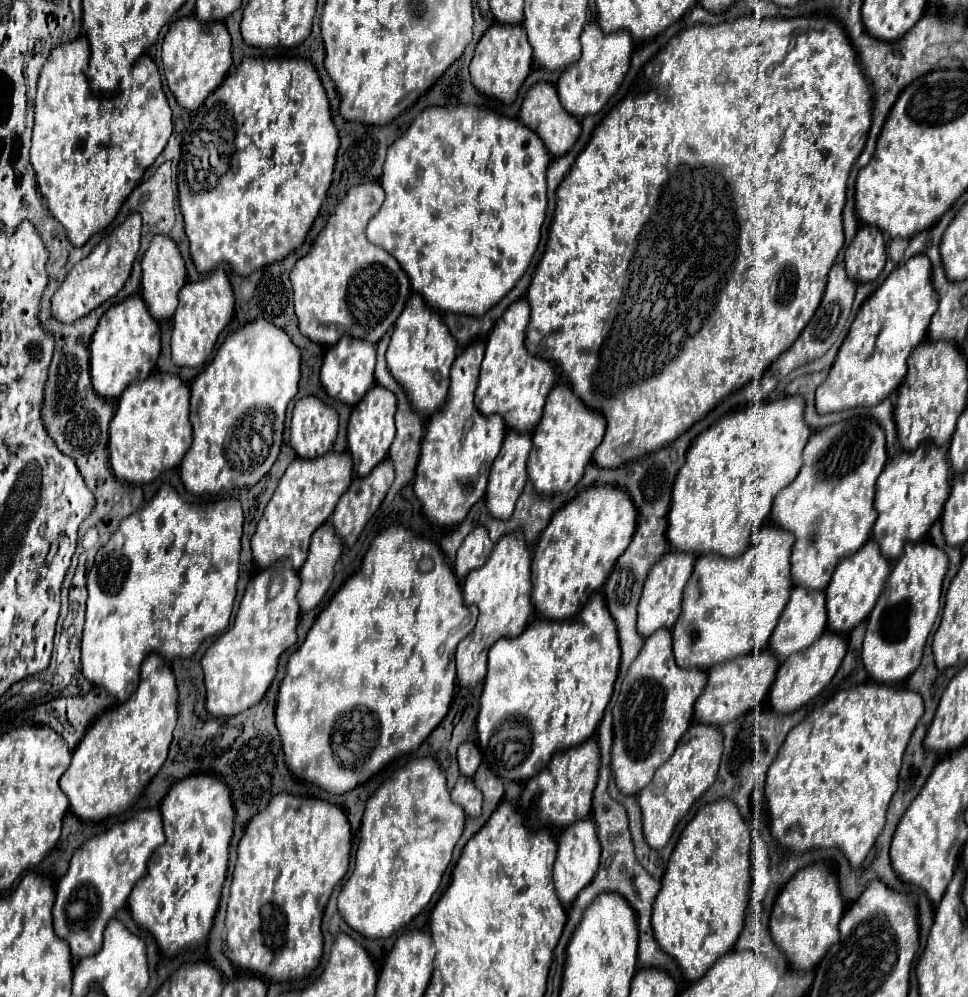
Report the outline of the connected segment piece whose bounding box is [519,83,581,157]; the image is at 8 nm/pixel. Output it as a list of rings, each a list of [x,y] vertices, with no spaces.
[[[535,83],[535,85],[527,91],[527,95],[525,95],[525,99],[523,99],[523,105],[521,105],[519,119],[521,119],[531,131],[535,131],[535,133],[543,139],[545,147],[549,149],[549,153],[551,153],[553,157],[565,155],[565,151],[569,151],[569,149],[573,147],[573,143],[577,141],[577,137],[579,137],[579,133],[581,133],[581,121],[579,121],[577,117],[569,115],[569,113],[561,107],[559,97],[557,97],[557,91],[555,91],[555,87],[553,87],[551,83]]]

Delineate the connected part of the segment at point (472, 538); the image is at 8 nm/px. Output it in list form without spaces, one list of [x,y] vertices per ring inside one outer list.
[[[477,525],[457,551],[455,575],[459,577],[459,581],[463,581],[469,571],[481,567],[481,563],[485,563],[491,549],[493,549],[493,541],[489,539],[489,531],[483,525]]]

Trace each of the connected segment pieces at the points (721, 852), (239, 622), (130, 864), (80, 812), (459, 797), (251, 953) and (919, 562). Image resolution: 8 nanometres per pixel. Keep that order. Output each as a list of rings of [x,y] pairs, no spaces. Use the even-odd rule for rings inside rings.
[[[717,799],[691,819],[669,857],[663,887],[653,905],[651,923],[655,939],[659,947],[679,963],[683,975],[689,981],[697,981],[721,955],[735,947],[745,925],[749,901],[751,827],[739,815],[739,809],[731,799]]]
[[[287,565],[285,571],[285,587],[277,597],[269,597],[271,585],[271,569],[259,571],[247,585],[245,595],[241,599],[235,621],[227,633],[223,633],[201,659],[201,667],[205,673],[207,687],[207,711],[211,715],[229,717],[237,715],[249,707],[253,707],[259,699],[263,699],[269,689],[277,661],[283,651],[287,651],[297,641],[297,621],[299,621],[299,603],[297,593],[301,587],[301,579],[297,579],[297,571]]]
[[[143,809],[143,811],[139,811],[139,815],[89,839],[75,851],[69,871],[61,877],[61,881],[57,885],[57,899],[53,905],[55,933],[69,943],[73,959],[83,959],[83,957],[95,955],[101,949],[103,931],[105,931],[107,921],[117,913],[117,909],[121,909],[125,905],[133,885],[145,875],[149,857],[155,853],[157,847],[161,847],[161,843],[165,843],[165,841],[163,841],[163,823],[161,823],[159,809]]]
[[[149,655],[141,665],[141,681],[137,691],[129,701],[117,705],[115,709],[101,715],[85,733],[77,749],[73,751],[73,759],[69,769],[61,777],[61,791],[69,797],[71,811],[83,821],[99,821],[107,815],[115,815],[125,811],[145,789],[145,785],[155,777],[161,765],[167,759],[167,751],[173,739],[173,729],[177,725],[177,683],[171,671],[171,665],[161,655]]]
[[[459,777],[459,781],[455,783],[455,787],[451,791],[451,799],[465,811],[465,815],[469,815],[469,817],[481,815],[483,795],[471,777]]]
[[[285,791],[275,795],[269,801],[269,807],[249,821],[237,847],[237,863],[223,931],[223,953],[235,967],[271,981],[285,981],[305,977],[319,965],[323,951],[323,909],[333,889],[349,871],[351,841],[351,825],[339,807],[327,801],[295,797]]]
[[[931,541],[907,543],[903,555],[895,563],[885,591],[867,617],[863,639],[863,663],[867,673],[877,683],[905,681],[921,663],[923,647],[939,613],[941,587],[947,575],[947,555]]]

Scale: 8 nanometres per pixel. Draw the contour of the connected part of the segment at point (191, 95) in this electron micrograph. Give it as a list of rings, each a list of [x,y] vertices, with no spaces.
[[[193,15],[181,17],[169,27],[163,39],[165,79],[177,103],[185,109],[197,109],[221,85],[231,63],[231,35],[221,21],[201,23]]]

